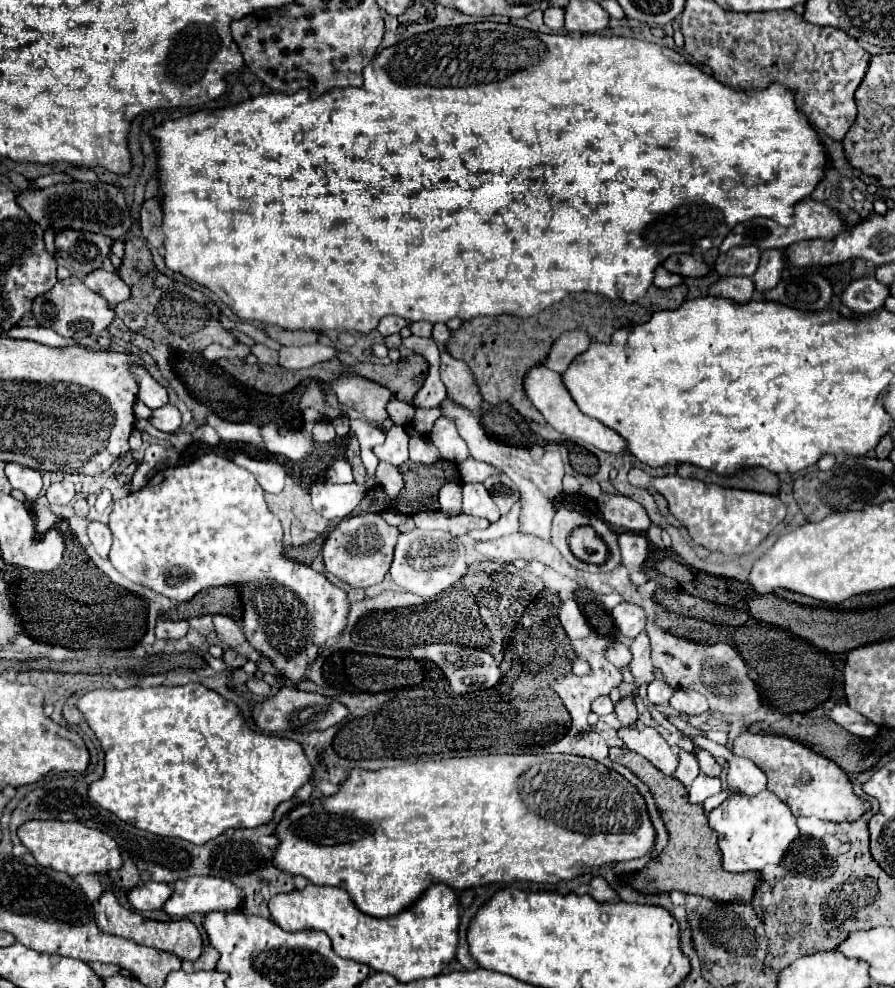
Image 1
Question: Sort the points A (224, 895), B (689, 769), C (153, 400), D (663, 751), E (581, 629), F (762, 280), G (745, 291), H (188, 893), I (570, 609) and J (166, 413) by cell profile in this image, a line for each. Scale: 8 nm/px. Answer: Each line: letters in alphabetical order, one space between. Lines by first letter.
A H
B
C
D
E I
F
G
J

